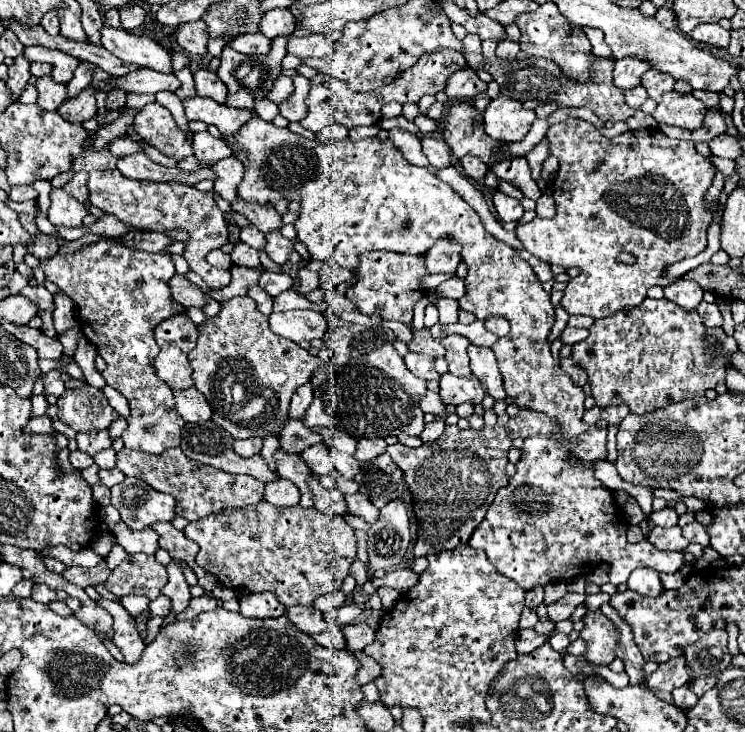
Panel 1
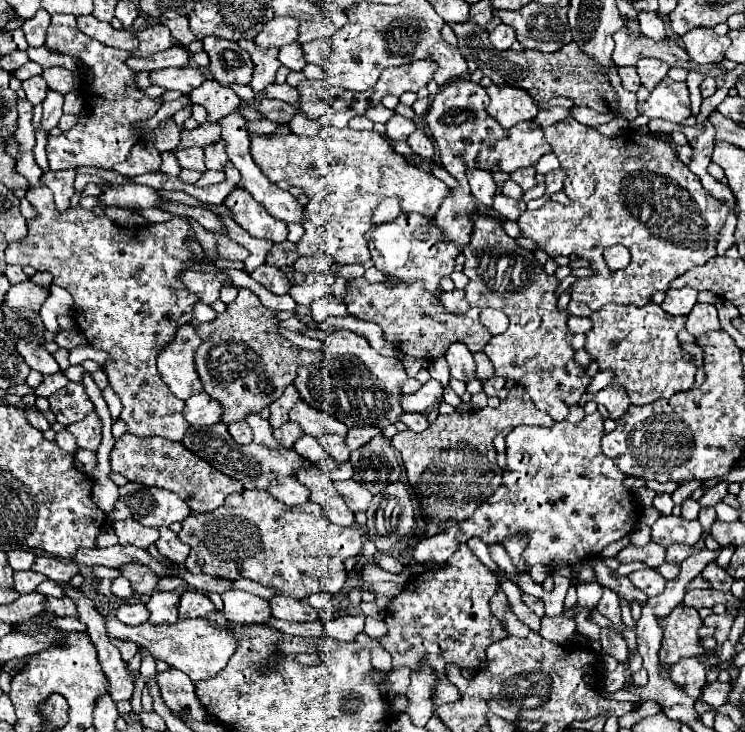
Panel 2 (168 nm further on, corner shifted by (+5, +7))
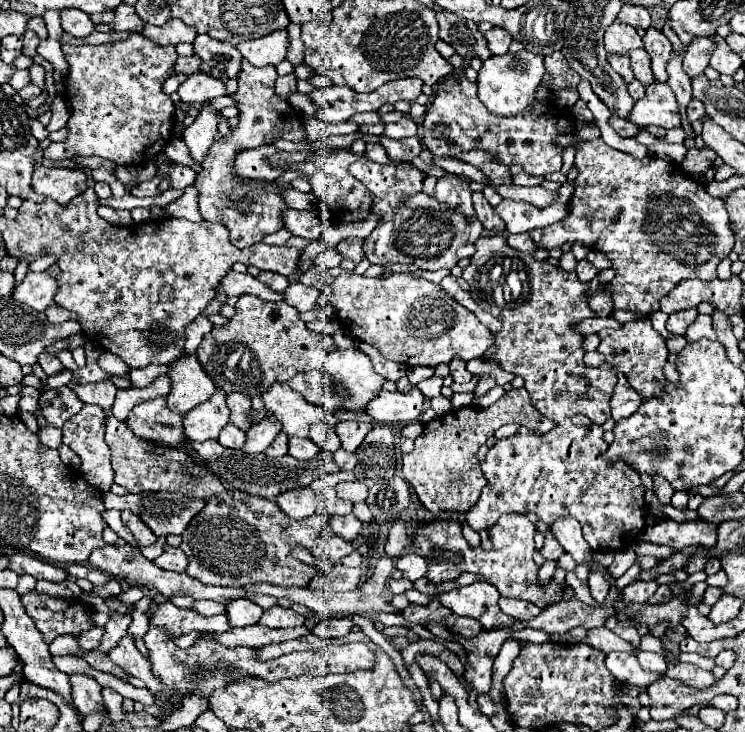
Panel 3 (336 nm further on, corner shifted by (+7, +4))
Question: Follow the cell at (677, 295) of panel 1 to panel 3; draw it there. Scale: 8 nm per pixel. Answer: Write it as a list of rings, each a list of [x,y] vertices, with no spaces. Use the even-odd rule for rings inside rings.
[[[690,307],[688,311],[676,311],[668,317],[668,323],[666,323],[666,329],[672,331],[672,333],[678,333],[678,335],[684,335],[686,333],[686,327],[696,319],[698,315],[698,309],[696,307]]]

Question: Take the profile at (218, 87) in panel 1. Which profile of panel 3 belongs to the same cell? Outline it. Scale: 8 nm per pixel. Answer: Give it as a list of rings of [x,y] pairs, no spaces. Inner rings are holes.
[[[202,103],[200,107],[200,115],[196,117],[196,121],[184,129],[184,143],[190,149],[190,155],[194,157],[196,163],[202,163],[202,159],[206,157],[214,135],[218,133],[218,115],[220,111],[216,111],[212,107],[212,103]]]

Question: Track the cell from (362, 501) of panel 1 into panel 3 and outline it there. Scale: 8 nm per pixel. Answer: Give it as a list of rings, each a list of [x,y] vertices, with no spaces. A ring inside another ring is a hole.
[[[352,481],[352,483],[338,483],[336,485],[336,493],[340,499],[346,499],[350,503],[360,503],[366,499],[368,495],[368,487],[360,481]]]

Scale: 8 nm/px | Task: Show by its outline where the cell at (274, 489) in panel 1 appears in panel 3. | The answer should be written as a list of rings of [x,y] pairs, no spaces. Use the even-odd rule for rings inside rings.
[[[310,487],[302,489],[290,489],[280,495],[276,495],[278,507],[292,519],[306,519],[316,513],[318,499]]]

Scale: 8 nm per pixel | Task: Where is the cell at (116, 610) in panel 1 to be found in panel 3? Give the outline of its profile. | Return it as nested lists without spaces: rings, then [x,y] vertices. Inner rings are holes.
[[[128,635],[124,639],[120,639],[120,643],[110,651],[110,659],[116,665],[120,665],[126,673],[130,673],[132,677],[142,679],[152,693],[160,691],[160,679],[156,679],[152,675],[150,663],[142,657],[142,653],[136,649],[134,641]]]

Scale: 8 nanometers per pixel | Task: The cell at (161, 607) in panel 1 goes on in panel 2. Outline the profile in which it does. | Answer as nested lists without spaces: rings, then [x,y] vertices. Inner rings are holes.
[[[138,602],[138,604],[120,604],[120,606],[114,610],[114,616],[116,616],[122,624],[138,626],[138,624],[144,624],[150,614],[146,612],[146,606]]]

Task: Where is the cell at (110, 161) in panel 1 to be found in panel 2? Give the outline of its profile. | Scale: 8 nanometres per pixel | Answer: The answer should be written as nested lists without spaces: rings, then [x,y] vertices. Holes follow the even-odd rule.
[[[62,14],[52,16],[52,24],[46,36],[46,46],[78,58],[86,66],[86,85],[83,86],[82,97],[88,108],[88,114],[80,116],[78,124],[68,132],[62,132],[60,136],[48,136],[46,154],[48,154],[50,170],[66,170],[66,168],[78,168],[78,166],[112,168],[114,164],[126,160],[132,146],[138,144],[140,140],[136,136],[136,124],[152,118],[162,106],[160,98],[146,98],[144,90],[136,86],[136,70],[128,68],[126,58],[152,56],[156,52],[178,46],[178,40],[174,40],[168,28],[164,28],[162,24],[148,26],[140,32],[134,32],[134,36],[140,42],[138,50],[124,52],[106,44],[100,44],[98,40],[82,34],[76,26],[74,16],[62,16]]]

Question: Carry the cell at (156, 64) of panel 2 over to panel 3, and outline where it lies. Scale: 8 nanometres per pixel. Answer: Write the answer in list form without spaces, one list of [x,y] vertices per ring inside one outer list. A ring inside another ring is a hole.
[[[192,55],[192,57],[178,57],[178,61],[176,61],[174,69],[176,69],[178,73],[192,75],[192,73],[196,73],[196,71],[198,71],[198,65],[200,65],[200,59],[198,59],[196,55]]]

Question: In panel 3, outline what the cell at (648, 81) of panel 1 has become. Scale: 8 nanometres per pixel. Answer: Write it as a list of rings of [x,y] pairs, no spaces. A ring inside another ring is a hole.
[[[644,49],[632,51],[630,63],[632,63],[634,77],[636,77],[642,85],[648,87],[650,83],[654,83],[654,75],[652,75],[652,69],[650,69],[650,55],[648,55]]]

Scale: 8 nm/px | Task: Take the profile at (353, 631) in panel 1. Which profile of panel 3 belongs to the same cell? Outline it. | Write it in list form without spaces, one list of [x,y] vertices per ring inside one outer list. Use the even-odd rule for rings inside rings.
[[[332,617],[332,619],[324,619],[322,623],[318,623],[314,627],[314,633],[318,637],[328,637],[328,639],[330,637],[344,637],[352,631],[352,627],[354,627],[354,621],[350,617],[340,617],[340,619]]]

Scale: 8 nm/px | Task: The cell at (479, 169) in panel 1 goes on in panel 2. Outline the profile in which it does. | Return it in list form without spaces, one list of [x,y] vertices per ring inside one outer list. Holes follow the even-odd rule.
[[[470,172],[468,182],[472,188],[472,196],[484,208],[492,208],[492,198],[496,194],[496,182],[494,182],[492,174],[490,172]]]

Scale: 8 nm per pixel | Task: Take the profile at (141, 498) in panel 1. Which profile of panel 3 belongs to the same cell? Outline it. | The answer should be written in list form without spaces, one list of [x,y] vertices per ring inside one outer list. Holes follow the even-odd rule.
[[[104,493],[102,495],[104,499],[104,507],[106,509],[118,509],[118,511],[134,511],[134,515],[138,515],[150,529],[156,537],[166,537],[170,533],[176,533],[180,535],[190,519],[206,505],[206,501],[200,501],[200,499],[190,499],[190,497],[184,497],[180,493],[126,493],[126,495],[114,495],[114,493]]]

